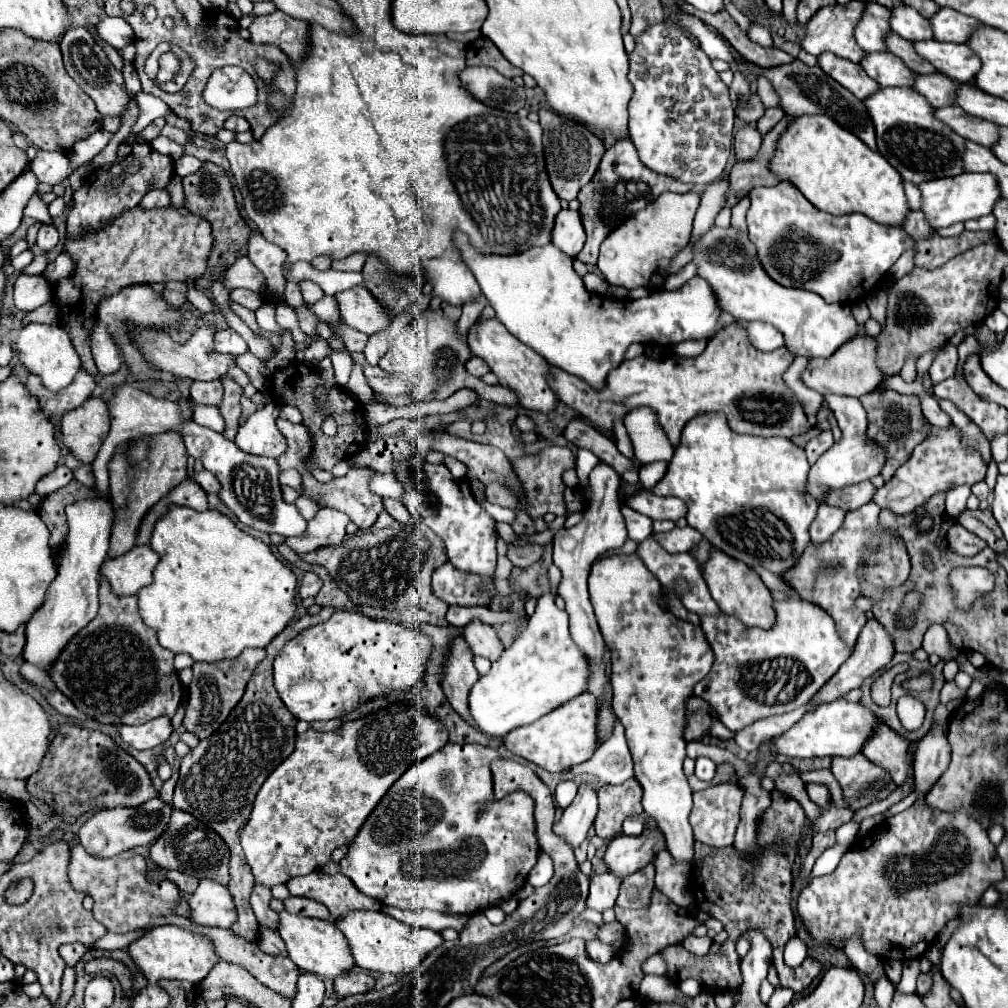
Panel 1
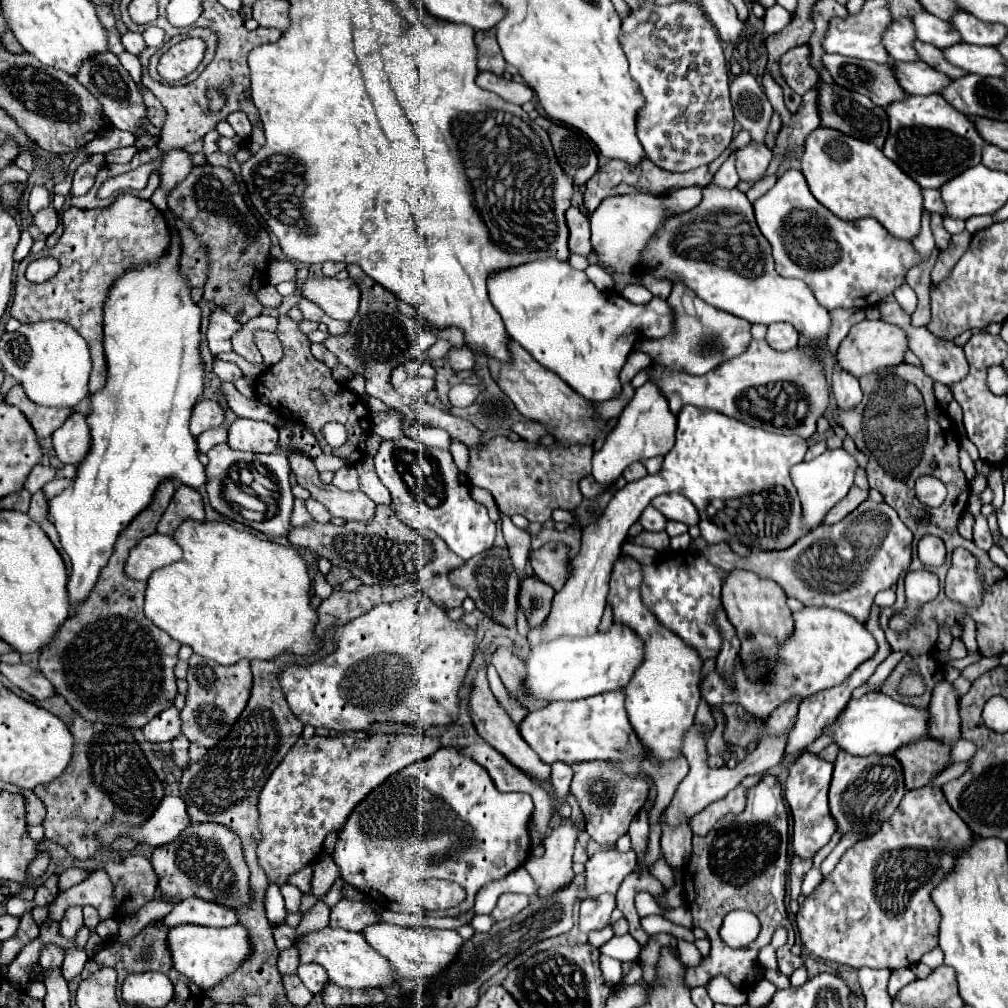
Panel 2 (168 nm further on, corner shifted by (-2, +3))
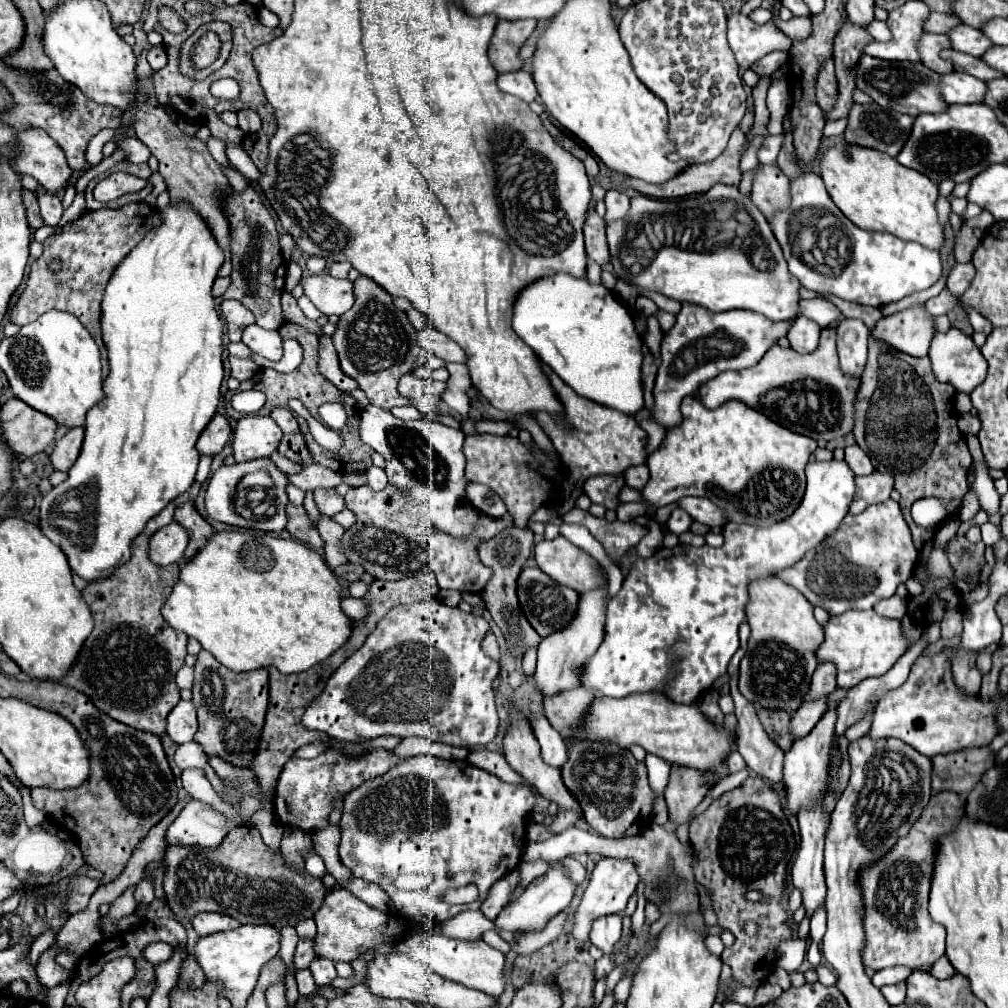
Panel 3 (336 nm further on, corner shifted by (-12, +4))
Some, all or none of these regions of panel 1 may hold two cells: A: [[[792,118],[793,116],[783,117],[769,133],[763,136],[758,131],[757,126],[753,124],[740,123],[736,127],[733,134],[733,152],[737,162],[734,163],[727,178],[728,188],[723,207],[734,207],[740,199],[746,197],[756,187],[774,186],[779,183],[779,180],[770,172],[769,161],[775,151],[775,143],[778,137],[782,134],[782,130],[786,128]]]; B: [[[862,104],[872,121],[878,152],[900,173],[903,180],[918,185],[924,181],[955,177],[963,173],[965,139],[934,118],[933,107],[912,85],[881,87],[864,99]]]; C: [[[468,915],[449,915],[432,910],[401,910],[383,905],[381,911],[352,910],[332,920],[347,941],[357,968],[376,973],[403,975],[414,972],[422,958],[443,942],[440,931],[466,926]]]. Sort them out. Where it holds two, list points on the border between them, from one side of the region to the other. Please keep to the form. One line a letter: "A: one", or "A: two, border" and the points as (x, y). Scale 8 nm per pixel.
A: two, border (763, 136), (755, 153), (749, 158), (737, 161)
B: one
C: two, border (381, 911), (411, 926), (431, 927), (439, 932)

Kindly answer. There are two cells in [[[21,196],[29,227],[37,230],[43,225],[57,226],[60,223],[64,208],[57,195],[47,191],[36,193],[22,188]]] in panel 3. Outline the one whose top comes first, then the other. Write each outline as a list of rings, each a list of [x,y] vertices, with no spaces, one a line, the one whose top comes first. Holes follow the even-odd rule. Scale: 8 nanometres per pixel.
[[[22,188],[21,196],[29,227],[36,230],[43,227],[44,222],[39,213],[38,193]]]
[[[40,191],[38,193],[39,213],[42,217],[44,225],[57,226],[60,223],[64,212],[62,202],[57,195],[51,194],[47,191]]]

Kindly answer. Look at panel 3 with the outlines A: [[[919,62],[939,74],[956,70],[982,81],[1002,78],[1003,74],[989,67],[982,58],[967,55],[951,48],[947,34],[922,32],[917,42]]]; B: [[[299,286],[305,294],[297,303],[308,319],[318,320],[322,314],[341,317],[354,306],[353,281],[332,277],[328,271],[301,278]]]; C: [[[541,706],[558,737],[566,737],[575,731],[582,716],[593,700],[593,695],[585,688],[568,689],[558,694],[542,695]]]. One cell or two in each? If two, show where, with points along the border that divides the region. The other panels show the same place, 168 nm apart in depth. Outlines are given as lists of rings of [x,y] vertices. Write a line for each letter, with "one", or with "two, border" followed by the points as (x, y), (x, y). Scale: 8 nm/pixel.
A: two, border (950, 48), (945, 48), (940, 55), (952, 64), (953, 69)
B: two, border (305, 293), (307, 298), (323, 313)
C: one

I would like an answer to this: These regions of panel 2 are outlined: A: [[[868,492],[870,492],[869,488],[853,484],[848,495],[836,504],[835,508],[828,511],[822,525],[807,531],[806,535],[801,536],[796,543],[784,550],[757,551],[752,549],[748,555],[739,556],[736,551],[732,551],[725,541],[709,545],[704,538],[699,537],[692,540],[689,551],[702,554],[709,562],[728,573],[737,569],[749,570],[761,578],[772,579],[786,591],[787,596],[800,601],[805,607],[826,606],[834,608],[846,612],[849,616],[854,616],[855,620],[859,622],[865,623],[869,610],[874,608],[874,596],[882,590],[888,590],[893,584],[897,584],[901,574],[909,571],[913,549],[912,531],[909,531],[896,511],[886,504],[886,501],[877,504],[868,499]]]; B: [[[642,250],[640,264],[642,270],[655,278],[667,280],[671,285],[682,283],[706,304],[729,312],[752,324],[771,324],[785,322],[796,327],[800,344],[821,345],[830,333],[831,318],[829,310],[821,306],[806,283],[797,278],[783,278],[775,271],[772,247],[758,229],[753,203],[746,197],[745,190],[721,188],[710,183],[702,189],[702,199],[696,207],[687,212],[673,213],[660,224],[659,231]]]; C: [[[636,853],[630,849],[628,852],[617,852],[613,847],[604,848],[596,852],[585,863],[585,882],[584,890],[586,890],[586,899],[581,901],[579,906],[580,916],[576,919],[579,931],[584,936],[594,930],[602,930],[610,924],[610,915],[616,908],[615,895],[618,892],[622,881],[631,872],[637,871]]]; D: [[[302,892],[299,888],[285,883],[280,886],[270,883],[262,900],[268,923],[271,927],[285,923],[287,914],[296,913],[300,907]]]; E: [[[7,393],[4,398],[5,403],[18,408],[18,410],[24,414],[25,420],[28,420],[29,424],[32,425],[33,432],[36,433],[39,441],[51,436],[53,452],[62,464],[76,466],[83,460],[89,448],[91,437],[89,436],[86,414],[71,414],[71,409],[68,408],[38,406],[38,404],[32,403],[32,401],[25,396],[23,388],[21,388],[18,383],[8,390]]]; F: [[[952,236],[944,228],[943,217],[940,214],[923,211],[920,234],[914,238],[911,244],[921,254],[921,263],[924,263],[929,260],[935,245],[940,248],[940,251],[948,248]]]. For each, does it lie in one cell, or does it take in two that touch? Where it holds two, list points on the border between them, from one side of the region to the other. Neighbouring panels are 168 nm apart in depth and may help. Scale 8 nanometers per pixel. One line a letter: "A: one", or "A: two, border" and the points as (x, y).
A: two, border (867, 499), (838, 521), (831, 524), (823, 524)
B: one
C: two, border (614, 895), (601, 894), (597, 898), (586, 899)
D: two, border (280, 886), (279, 892), (287, 913)
E: two, border (71, 414), (51, 434), (51, 437)
F: two, border (931, 213), (930, 229), (935, 244)

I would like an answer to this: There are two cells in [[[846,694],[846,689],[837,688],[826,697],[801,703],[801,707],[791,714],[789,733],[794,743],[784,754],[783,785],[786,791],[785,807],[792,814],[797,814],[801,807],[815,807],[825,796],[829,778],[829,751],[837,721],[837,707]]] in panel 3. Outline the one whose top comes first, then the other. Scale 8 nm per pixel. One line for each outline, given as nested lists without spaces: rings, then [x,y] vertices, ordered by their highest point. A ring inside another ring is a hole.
[[[837,688],[833,693],[826,696],[826,711],[822,718],[816,722],[810,734],[794,740],[790,749],[784,754],[783,761],[783,785],[785,786],[786,808],[792,814],[797,814],[801,807],[815,807],[815,804],[821,802],[827,791],[829,751],[833,739],[835,723],[837,721],[837,707],[846,697],[847,690]]]
[[[825,696],[813,702],[803,702],[801,707],[791,714],[789,722],[789,733],[794,740],[800,739],[808,734],[822,718],[826,711],[827,698]]]

